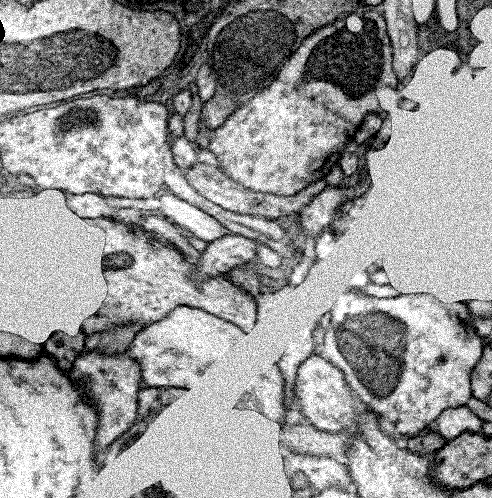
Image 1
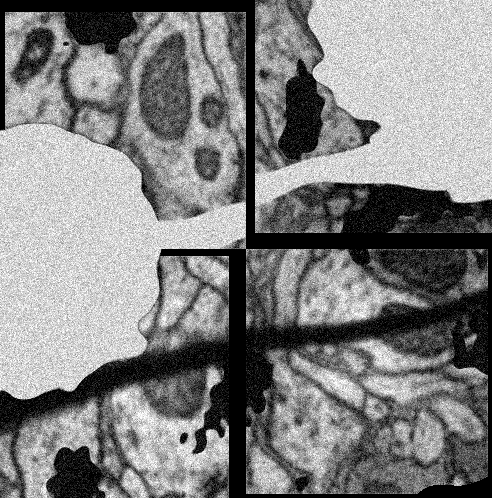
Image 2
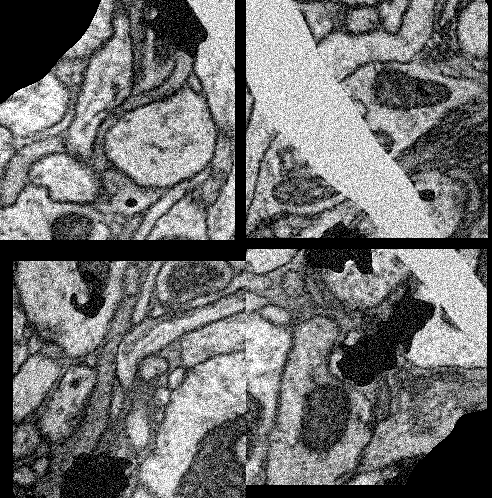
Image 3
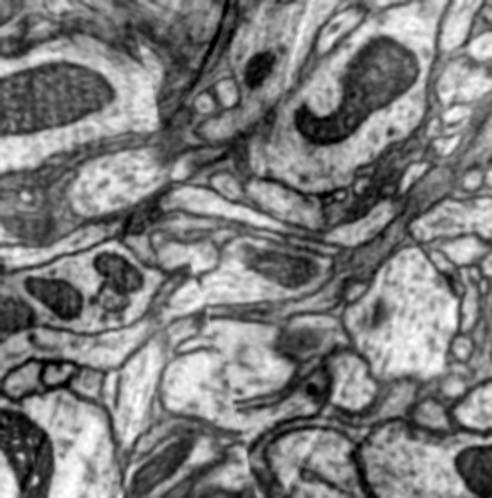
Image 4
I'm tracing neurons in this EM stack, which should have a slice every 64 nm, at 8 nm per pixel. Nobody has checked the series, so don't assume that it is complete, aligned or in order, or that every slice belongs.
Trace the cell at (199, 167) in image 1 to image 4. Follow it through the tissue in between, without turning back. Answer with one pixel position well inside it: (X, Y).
(276, 200)

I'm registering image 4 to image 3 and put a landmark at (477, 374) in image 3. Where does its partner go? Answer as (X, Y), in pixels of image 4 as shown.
(127, 38)

